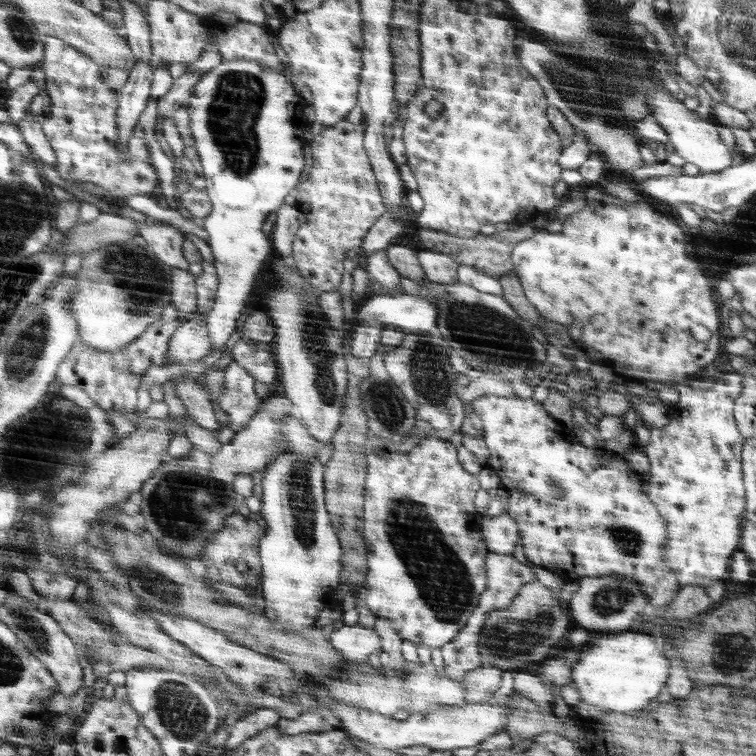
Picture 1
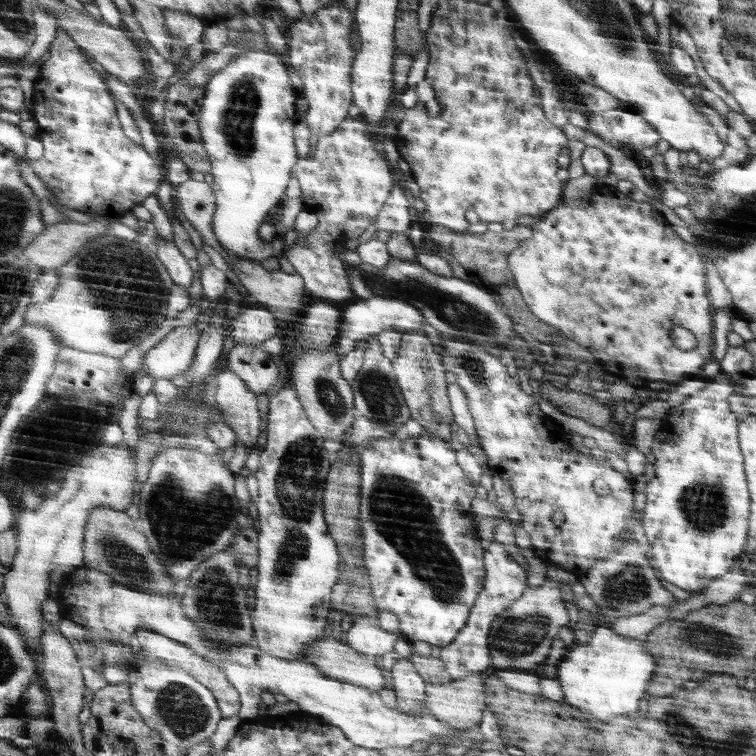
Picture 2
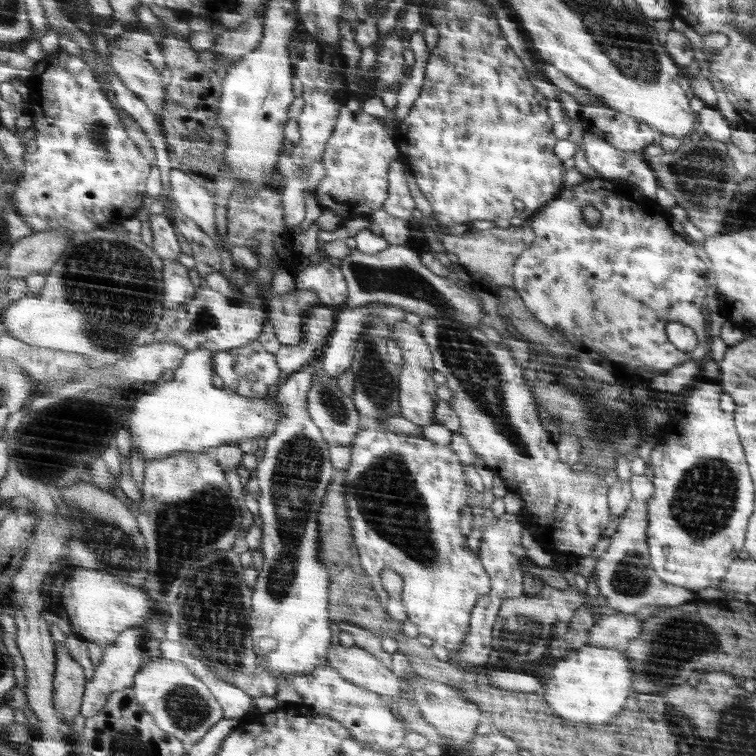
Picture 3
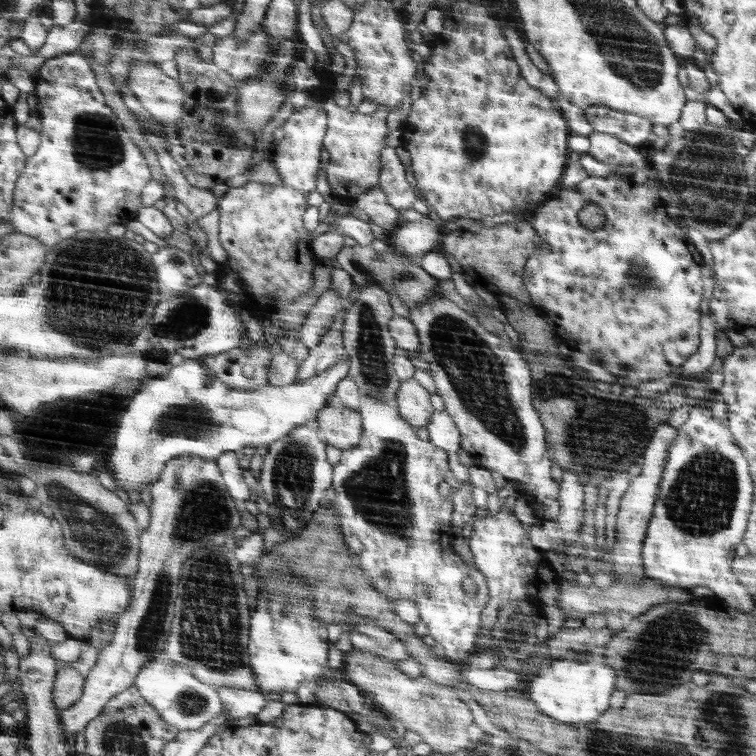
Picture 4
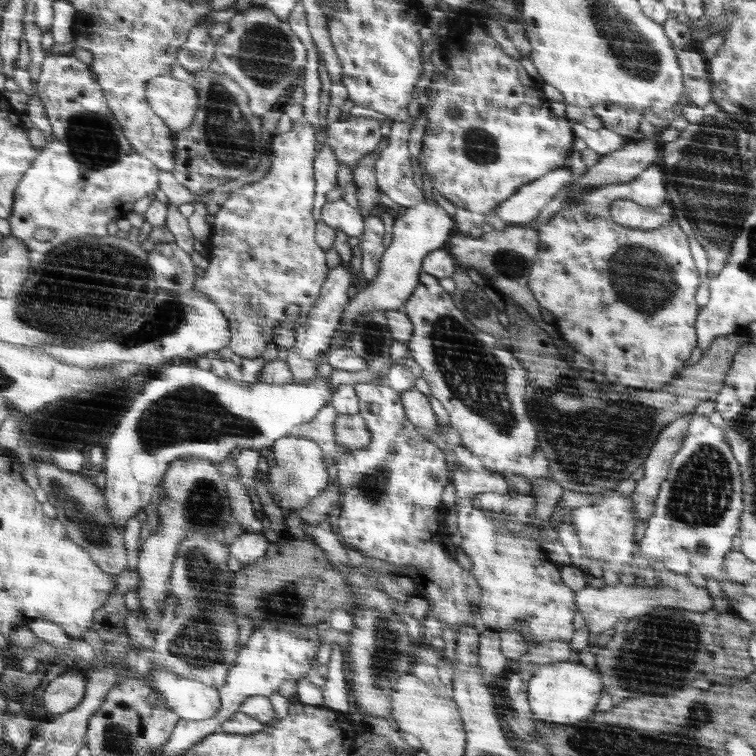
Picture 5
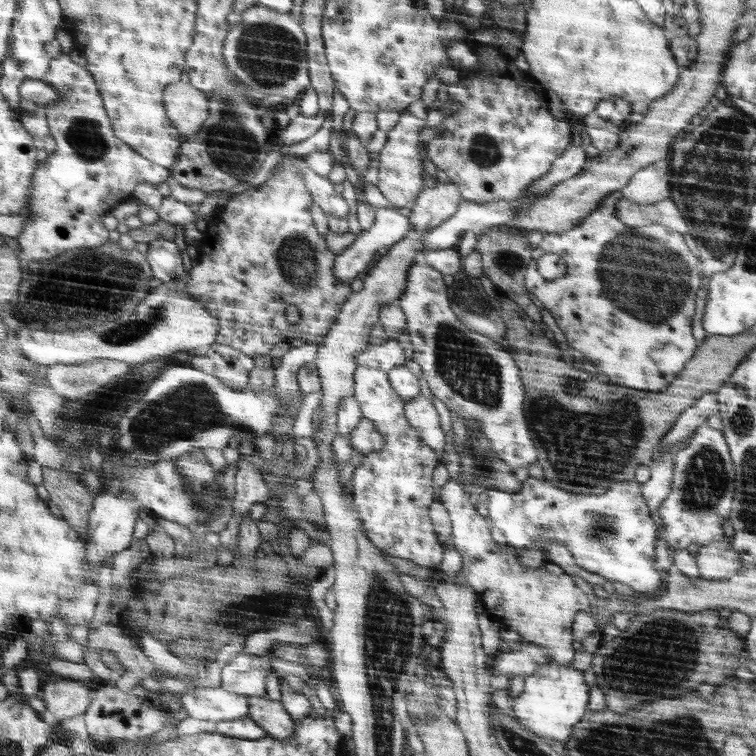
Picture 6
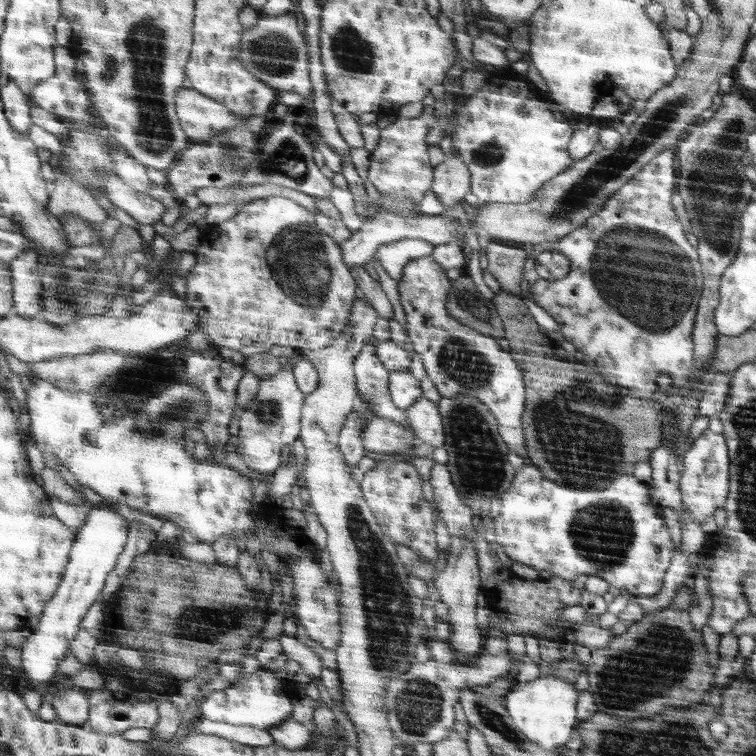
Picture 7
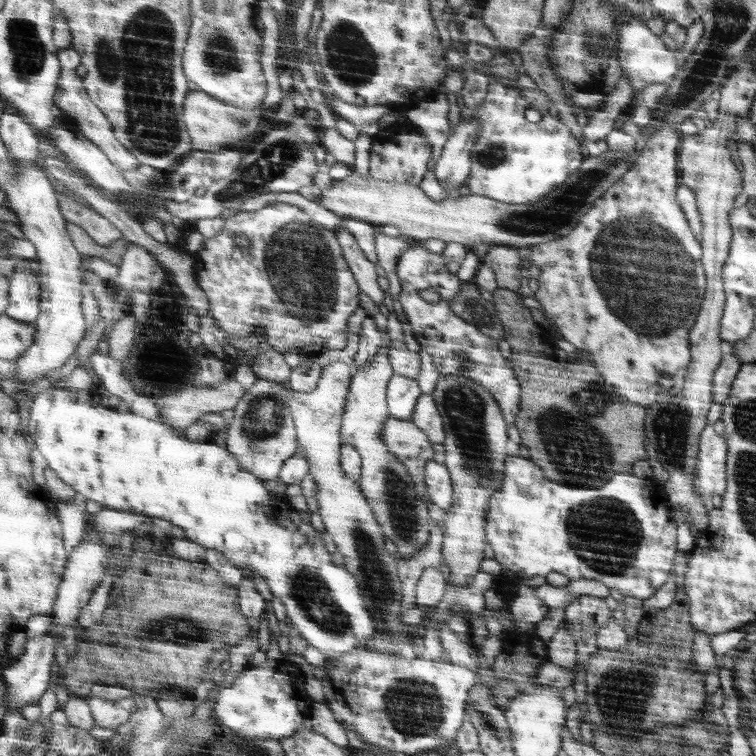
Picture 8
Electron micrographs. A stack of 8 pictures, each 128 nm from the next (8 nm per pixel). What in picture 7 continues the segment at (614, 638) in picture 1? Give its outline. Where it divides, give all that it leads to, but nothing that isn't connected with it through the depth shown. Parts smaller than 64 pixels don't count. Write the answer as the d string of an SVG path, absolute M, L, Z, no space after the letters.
M542 674L535 680L517 684L512 691L504 696L504 705L518 730L528 738L528 741L547 752L556 752L558 746L570 740L574 716L576 716L576 698L578 689L574 683L556 676Z

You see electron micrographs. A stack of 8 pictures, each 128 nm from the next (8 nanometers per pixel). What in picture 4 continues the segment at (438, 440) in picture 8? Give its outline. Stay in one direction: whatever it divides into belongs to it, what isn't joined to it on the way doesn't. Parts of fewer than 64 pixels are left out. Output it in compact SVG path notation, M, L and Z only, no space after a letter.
M410 378L401 381L397 390L396 406L399 406L400 415L414 428L422 428L430 424L434 408L430 406L428 390Z

